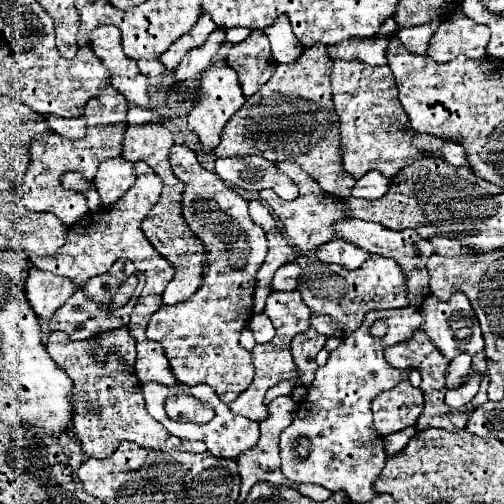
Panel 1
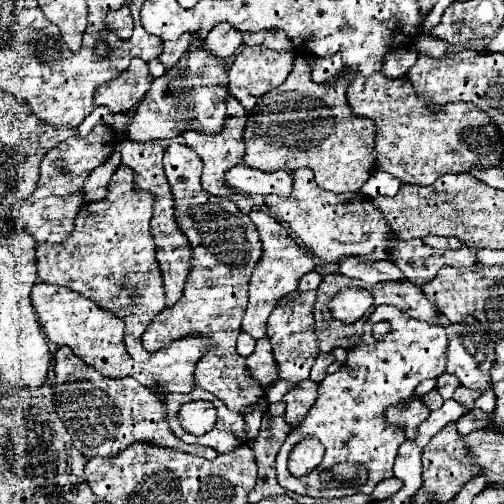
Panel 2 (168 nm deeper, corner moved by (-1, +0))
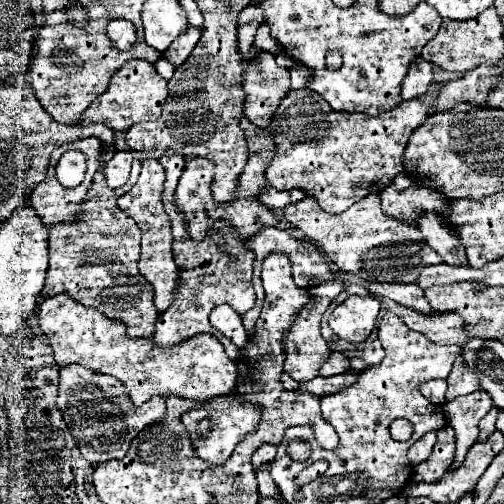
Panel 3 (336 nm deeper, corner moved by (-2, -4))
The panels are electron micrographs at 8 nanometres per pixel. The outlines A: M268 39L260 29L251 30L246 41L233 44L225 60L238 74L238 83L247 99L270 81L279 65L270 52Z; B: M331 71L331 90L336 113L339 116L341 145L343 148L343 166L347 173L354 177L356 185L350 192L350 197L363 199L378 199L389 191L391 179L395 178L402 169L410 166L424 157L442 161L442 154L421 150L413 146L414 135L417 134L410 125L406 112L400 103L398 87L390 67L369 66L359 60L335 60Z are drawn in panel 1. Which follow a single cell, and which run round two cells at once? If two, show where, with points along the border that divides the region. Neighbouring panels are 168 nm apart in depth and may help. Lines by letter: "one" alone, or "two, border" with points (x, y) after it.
A: one
B: two, border (390, 179), (378, 169), (370, 169), (357, 181)

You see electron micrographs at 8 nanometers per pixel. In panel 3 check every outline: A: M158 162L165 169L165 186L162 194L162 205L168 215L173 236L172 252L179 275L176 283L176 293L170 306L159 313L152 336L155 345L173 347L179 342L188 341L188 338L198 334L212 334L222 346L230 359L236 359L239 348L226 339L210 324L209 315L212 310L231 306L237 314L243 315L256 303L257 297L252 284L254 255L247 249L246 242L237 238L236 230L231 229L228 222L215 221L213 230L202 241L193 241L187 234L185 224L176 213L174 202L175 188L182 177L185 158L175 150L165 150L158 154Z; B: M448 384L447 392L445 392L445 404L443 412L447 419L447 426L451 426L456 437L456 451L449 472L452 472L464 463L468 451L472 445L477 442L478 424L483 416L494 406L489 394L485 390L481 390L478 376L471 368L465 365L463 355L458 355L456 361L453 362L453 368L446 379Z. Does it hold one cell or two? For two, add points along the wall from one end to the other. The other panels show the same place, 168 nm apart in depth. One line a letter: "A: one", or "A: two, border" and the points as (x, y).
A: one
B: two, border (480, 389), (462, 395), (445, 401)

